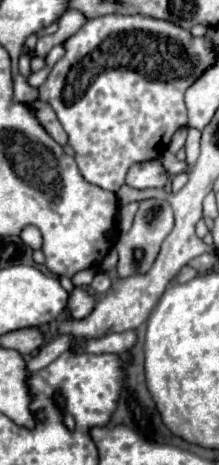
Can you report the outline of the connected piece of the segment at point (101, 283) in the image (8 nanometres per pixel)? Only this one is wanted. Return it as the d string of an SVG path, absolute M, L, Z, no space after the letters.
M98 272L98 274L94 276L90 288L92 288L96 294L106 294L106 292L112 288L112 278L110 278L110 274Z

